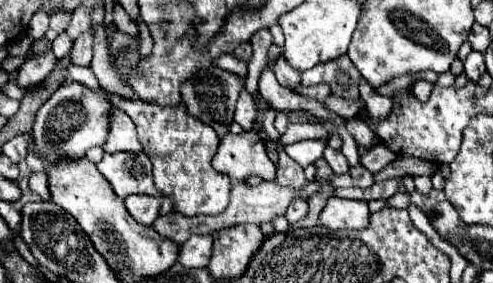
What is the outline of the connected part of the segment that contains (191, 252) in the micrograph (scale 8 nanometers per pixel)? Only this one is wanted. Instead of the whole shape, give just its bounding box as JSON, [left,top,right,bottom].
[178,235,212,267]

